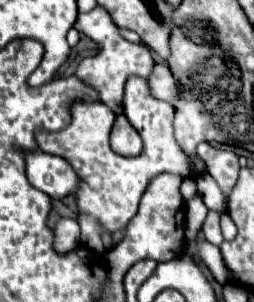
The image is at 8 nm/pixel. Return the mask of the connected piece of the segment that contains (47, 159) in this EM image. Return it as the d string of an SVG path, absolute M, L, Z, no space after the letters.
M36 149L26 151L24 159L26 159L26 177L32 187L40 189L52 199L62 199L76 191L78 177L62 157Z

